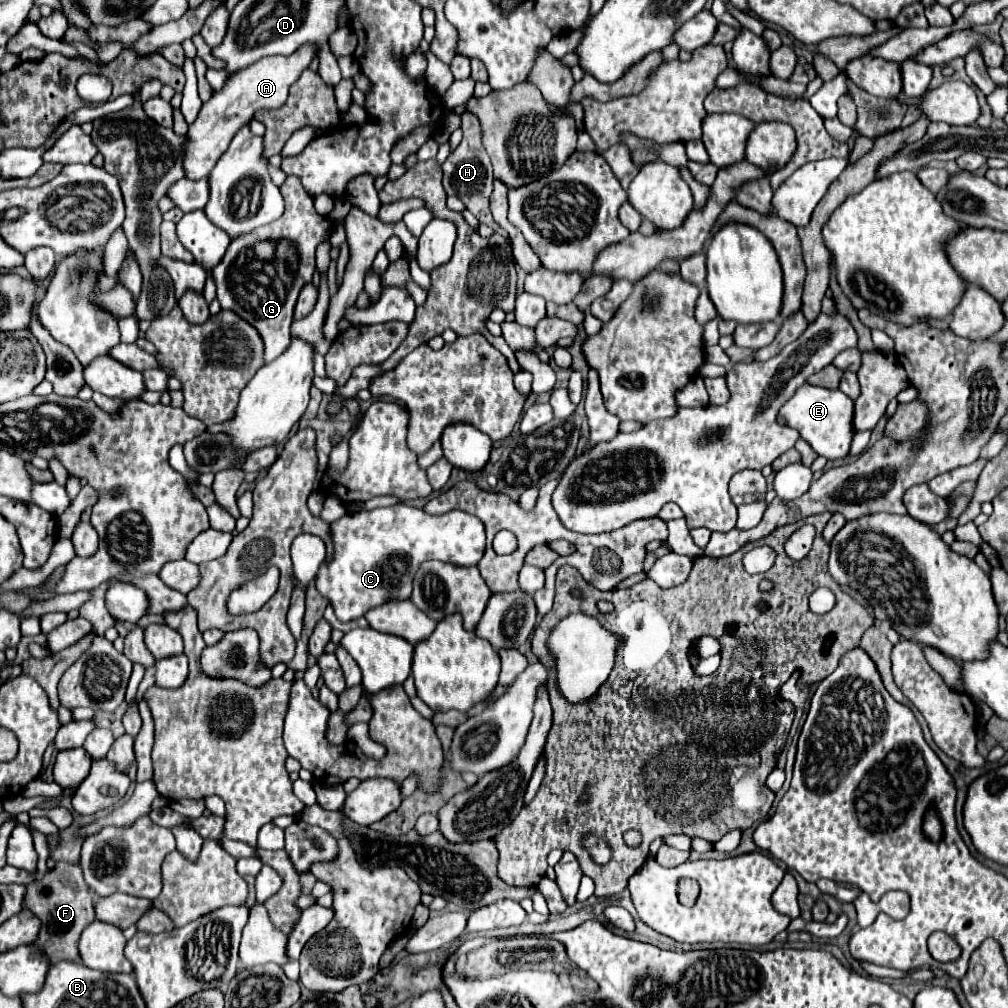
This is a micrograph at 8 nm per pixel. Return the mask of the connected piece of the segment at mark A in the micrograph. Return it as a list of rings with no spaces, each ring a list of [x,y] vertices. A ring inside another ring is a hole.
[[[303,45],[289,57],[283,57],[283,55],[263,57],[251,67],[235,73],[221,91],[217,91],[209,101],[205,101],[199,111],[199,117],[195,119],[193,125],[189,125],[189,131],[187,131],[185,177],[205,179],[207,173],[211,173],[211,169],[215,167],[217,159],[229,147],[235,133],[243,125],[247,125],[257,111],[279,109],[287,101],[289,87],[299,79],[299,75],[303,73],[303,69],[307,69],[313,57],[315,57],[313,45]]]

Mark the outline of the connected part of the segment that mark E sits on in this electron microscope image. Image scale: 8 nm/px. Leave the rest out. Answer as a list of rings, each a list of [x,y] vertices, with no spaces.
[[[803,385],[779,411],[779,417],[785,419],[787,425],[793,425],[801,433],[801,437],[815,449],[817,455],[823,455],[825,459],[845,459],[849,455],[849,447],[855,437],[853,427],[853,415],[855,405],[853,399],[849,399],[839,389],[825,389],[815,385]]]

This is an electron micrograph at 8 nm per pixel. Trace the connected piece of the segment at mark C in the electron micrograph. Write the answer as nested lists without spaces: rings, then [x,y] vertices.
[[[397,503],[393,507],[347,513],[337,519],[331,523],[331,543],[333,557],[321,563],[315,585],[333,605],[337,619],[347,623],[391,599],[409,599],[413,577],[427,559],[477,565],[485,553],[485,527],[477,517],[463,511],[429,515],[421,507]]]

